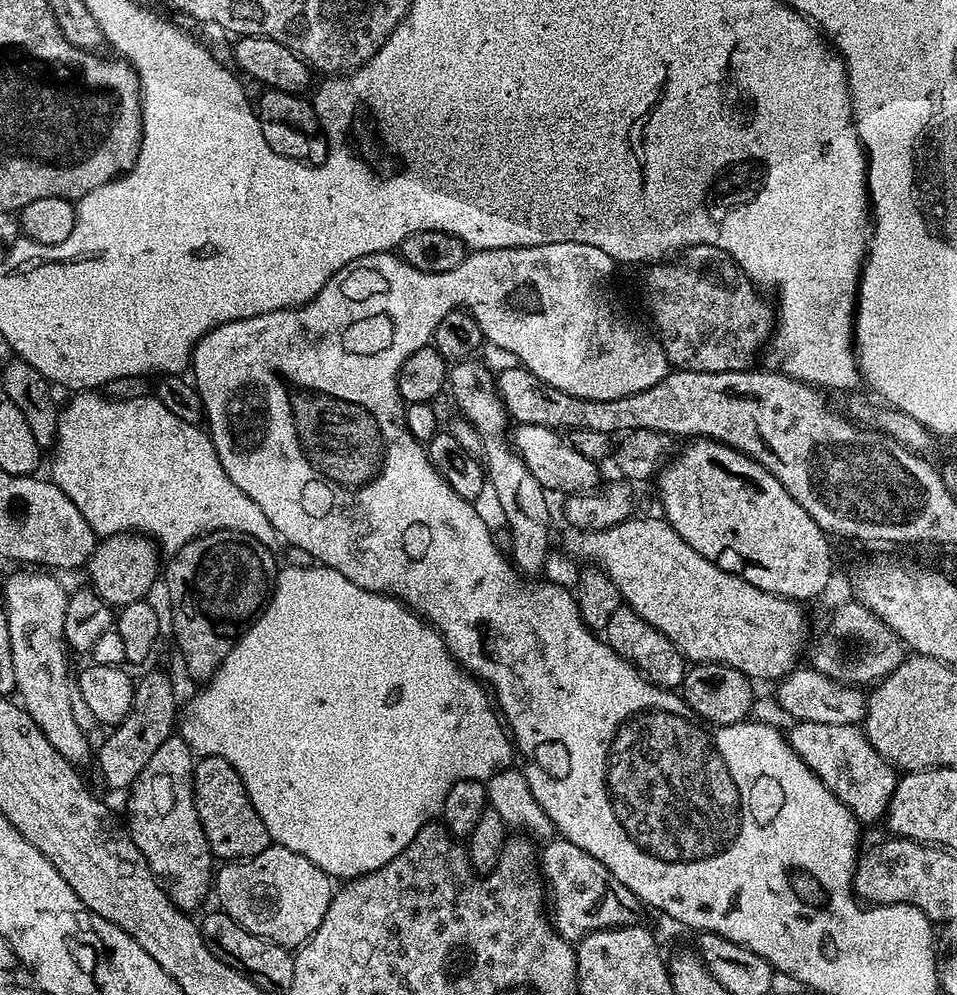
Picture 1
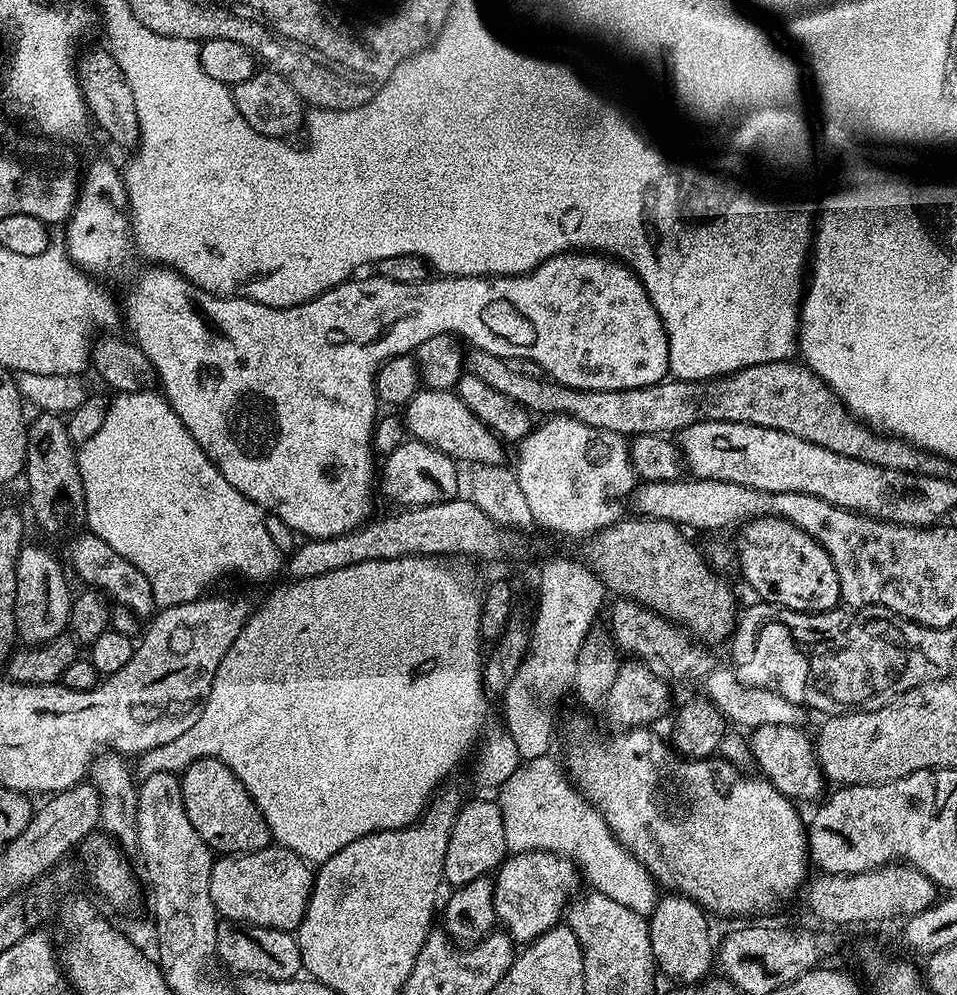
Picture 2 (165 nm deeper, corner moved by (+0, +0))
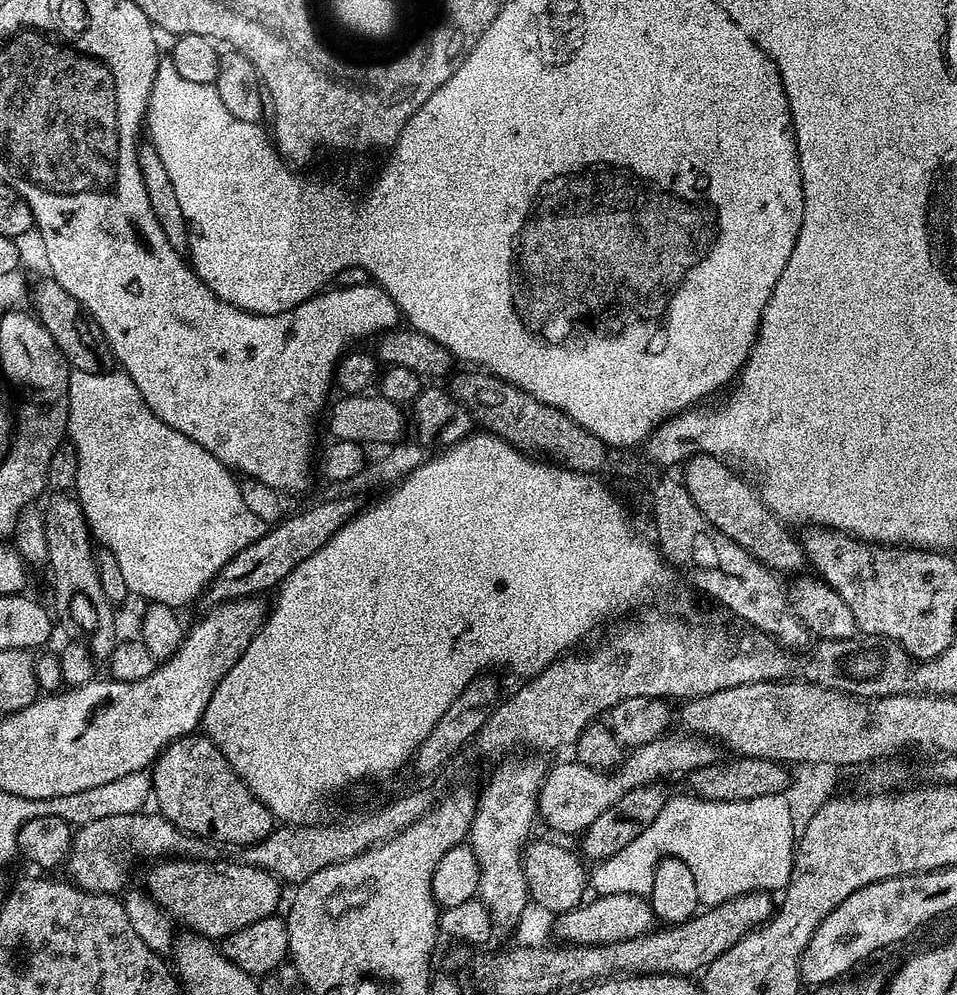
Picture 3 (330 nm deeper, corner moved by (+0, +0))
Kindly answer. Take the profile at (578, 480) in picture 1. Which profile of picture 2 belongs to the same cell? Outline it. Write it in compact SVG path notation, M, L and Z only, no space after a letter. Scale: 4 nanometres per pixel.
M424 388L416 393L415 398L403 405L402 419L407 435L413 440L442 450L442 454L452 457L457 462L469 460L472 466L503 465L505 441L495 436L490 429L461 401L455 391L430 390Z

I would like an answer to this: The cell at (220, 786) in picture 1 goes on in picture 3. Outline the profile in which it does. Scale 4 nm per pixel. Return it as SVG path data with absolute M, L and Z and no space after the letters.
M193 734L173 740L156 757L150 775L159 814L192 836L208 837L221 846L247 846L262 842L274 831L272 813L238 778L209 736Z

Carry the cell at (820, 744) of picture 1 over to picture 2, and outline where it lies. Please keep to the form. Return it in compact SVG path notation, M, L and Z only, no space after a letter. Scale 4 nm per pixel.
M762 725L751 729L750 732L752 759L755 766L757 765L764 771L761 773L784 796L795 798L797 801L814 799L823 790L824 784L826 785L826 777L820 768L819 758L816 756L816 746L813 737L808 737L804 732L806 731L794 725Z

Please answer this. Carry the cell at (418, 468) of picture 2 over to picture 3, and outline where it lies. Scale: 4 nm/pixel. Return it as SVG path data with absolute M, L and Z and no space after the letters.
M333 498L334 500L324 500L321 504L316 504L313 508L304 508L301 512L296 512L293 516L290 514L285 515L279 523L273 523L262 534L262 538L258 538L253 544L248 546L246 550L242 550L234 556L222 568L211 582L208 583L207 588L204 590L202 597L203 603L208 606L215 606L218 604L224 604L227 600L241 600L247 596L260 596L275 589L277 586L284 583L284 580L288 577L293 570L295 570L299 564L306 562L306 558L310 558L310 554L314 554L318 550L322 550L322 546L328 539L339 530L349 518L356 515L358 511L358 505L355 499L352 498Z

